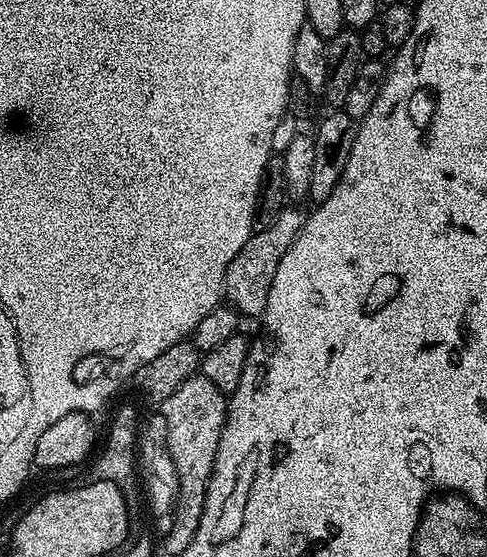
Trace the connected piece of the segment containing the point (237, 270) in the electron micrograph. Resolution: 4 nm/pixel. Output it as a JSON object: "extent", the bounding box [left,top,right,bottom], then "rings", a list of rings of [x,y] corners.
{"extent":[223,208,304,318],"rings":[[[280,208],[275,220],[270,225],[262,226],[258,231],[252,232],[245,247],[237,251],[233,263],[229,263],[225,271],[223,280],[223,295],[226,304],[236,313],[244,318],[262,318],[269,299],[269,287],[273,287],[273,275],[277,275],[277,263],[281,263],[281,255],[289,251],[304,220],[304,210]]]}

